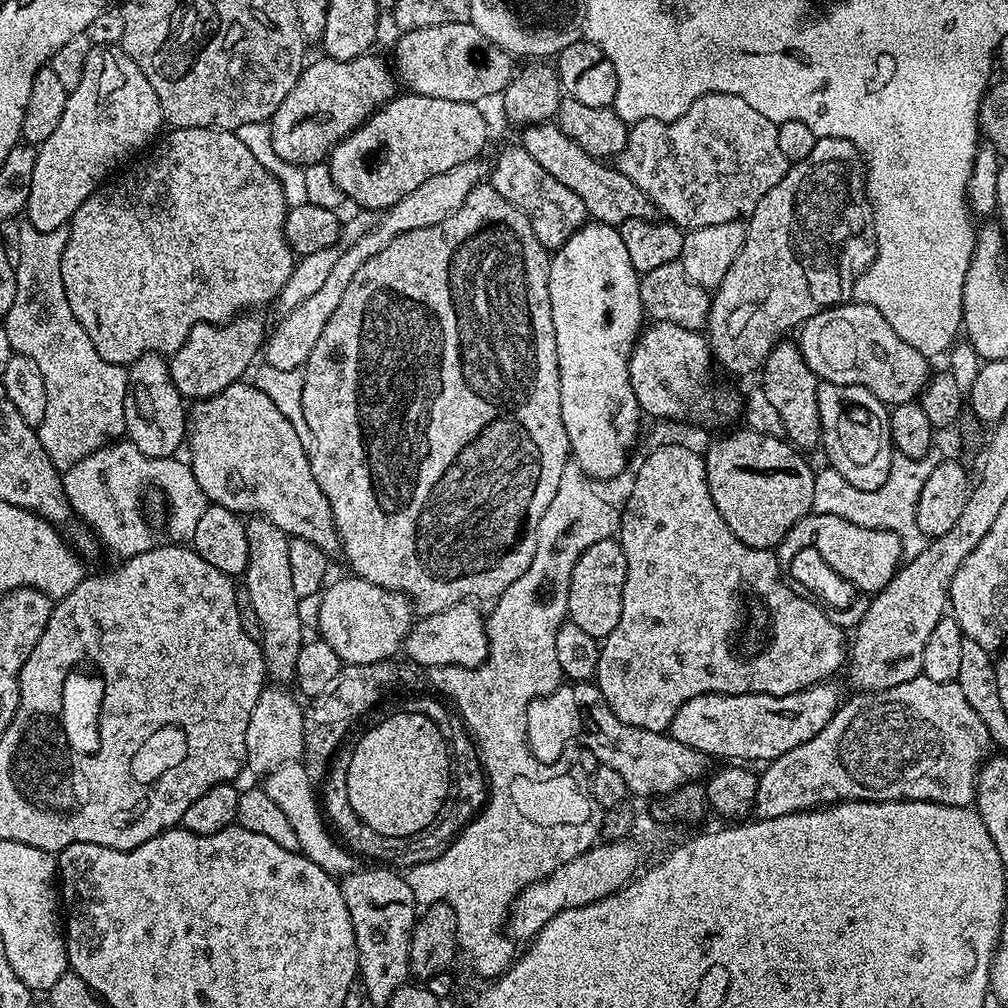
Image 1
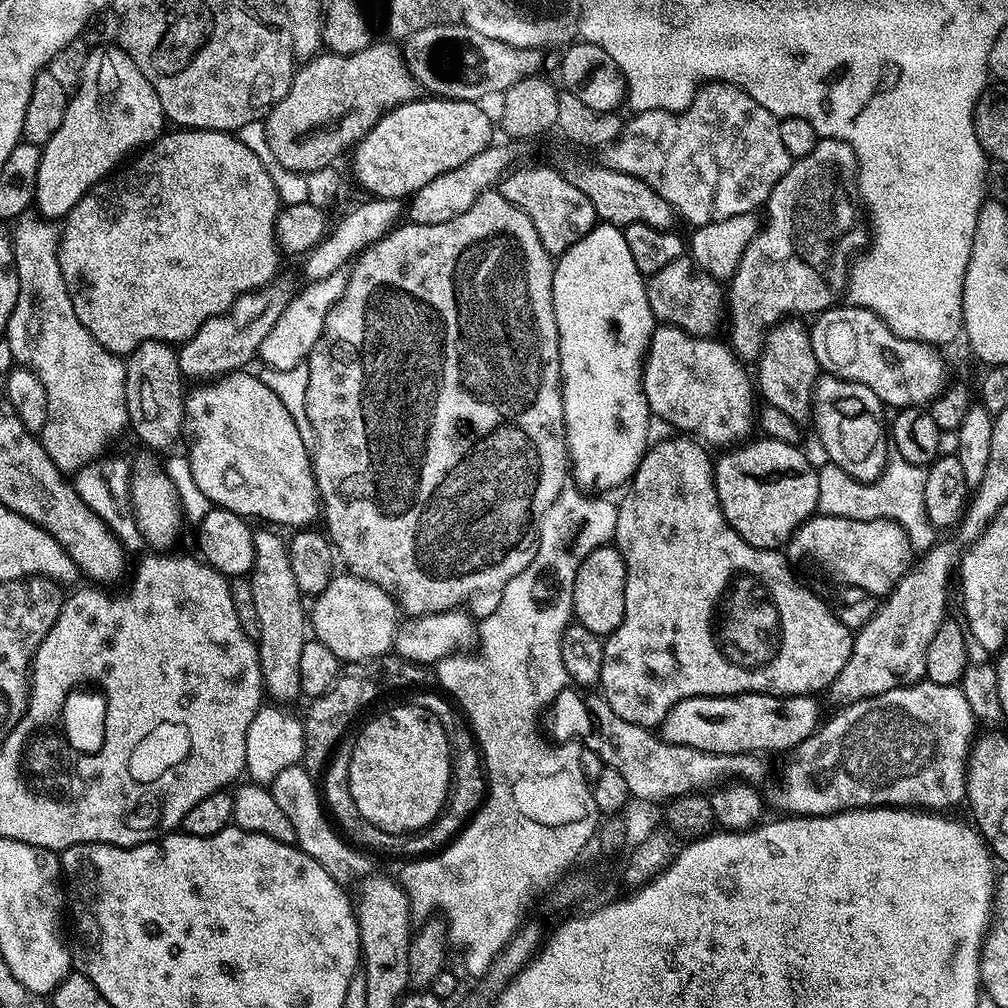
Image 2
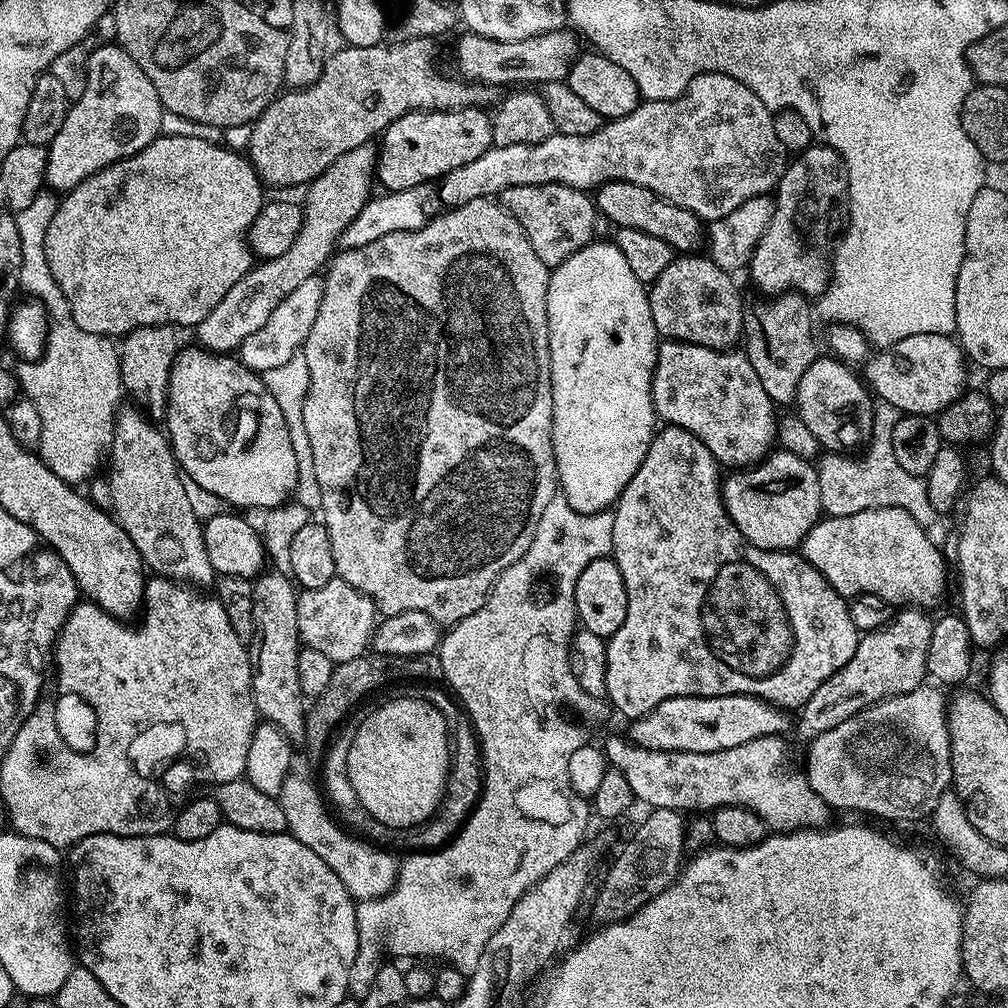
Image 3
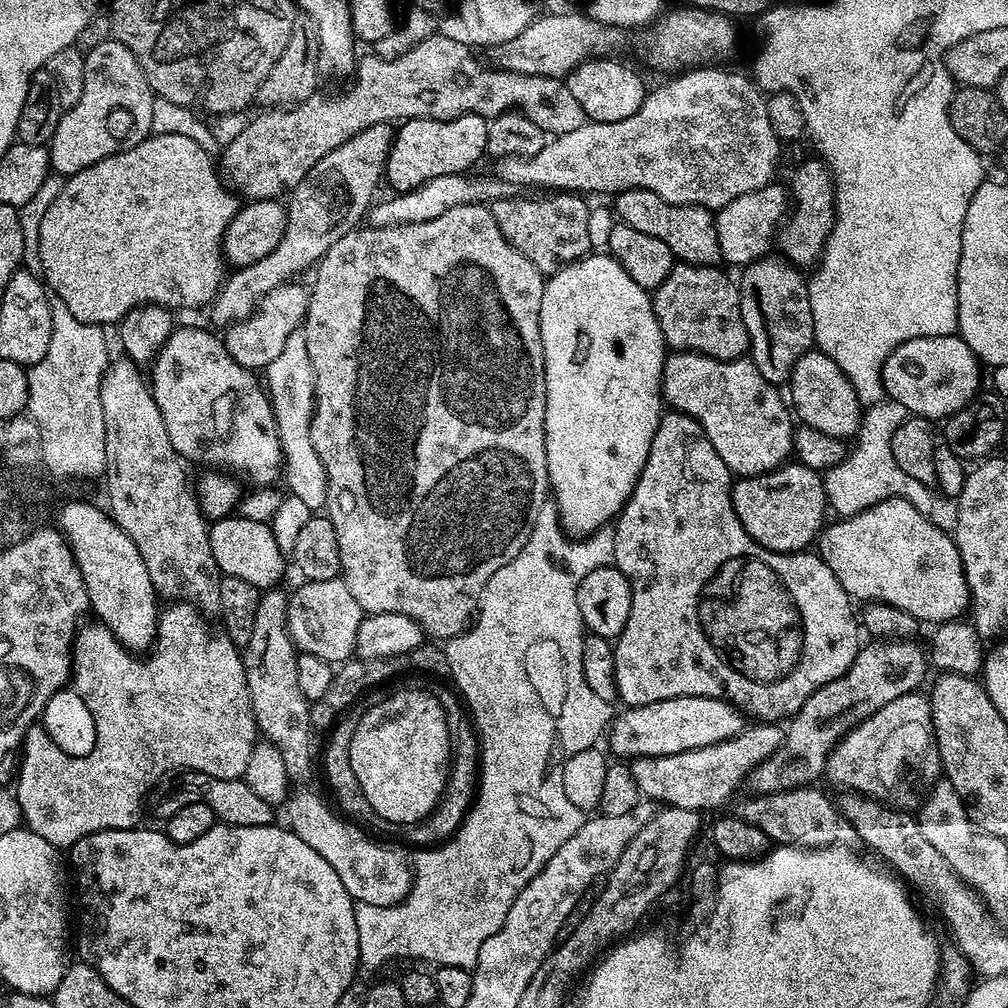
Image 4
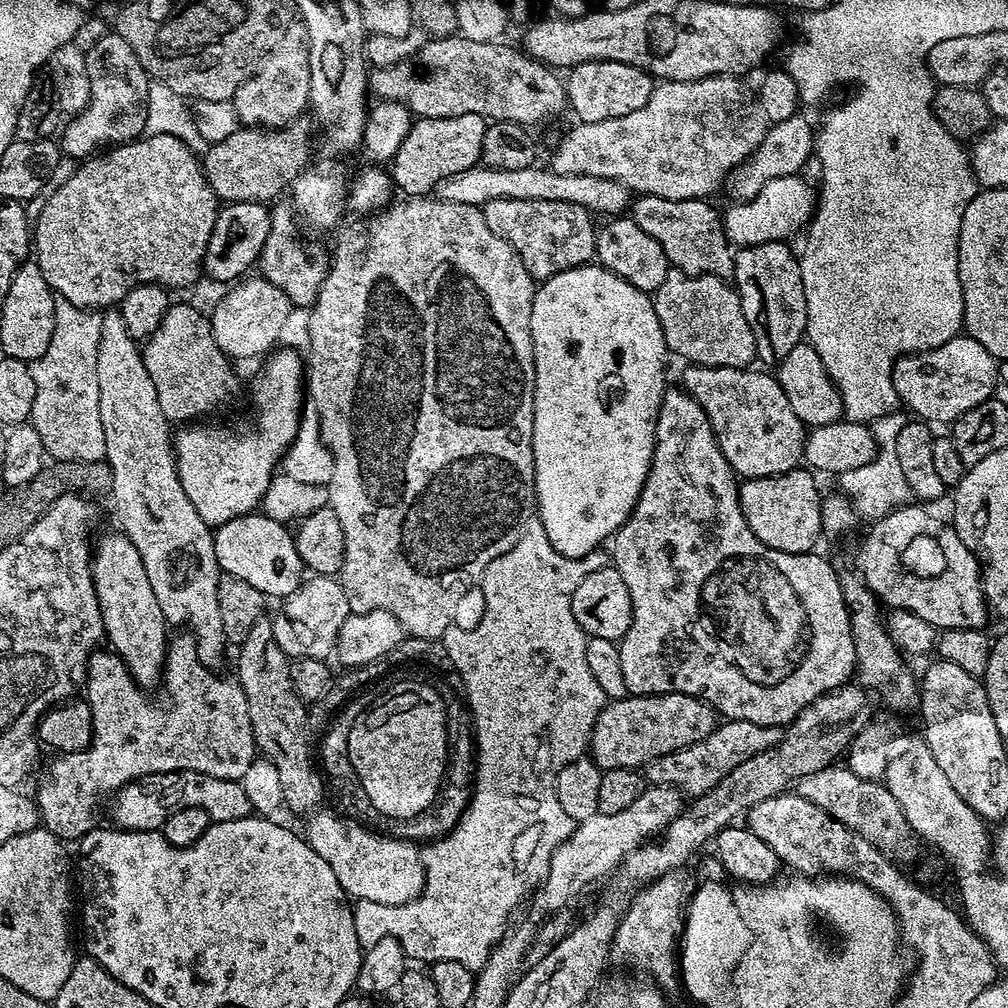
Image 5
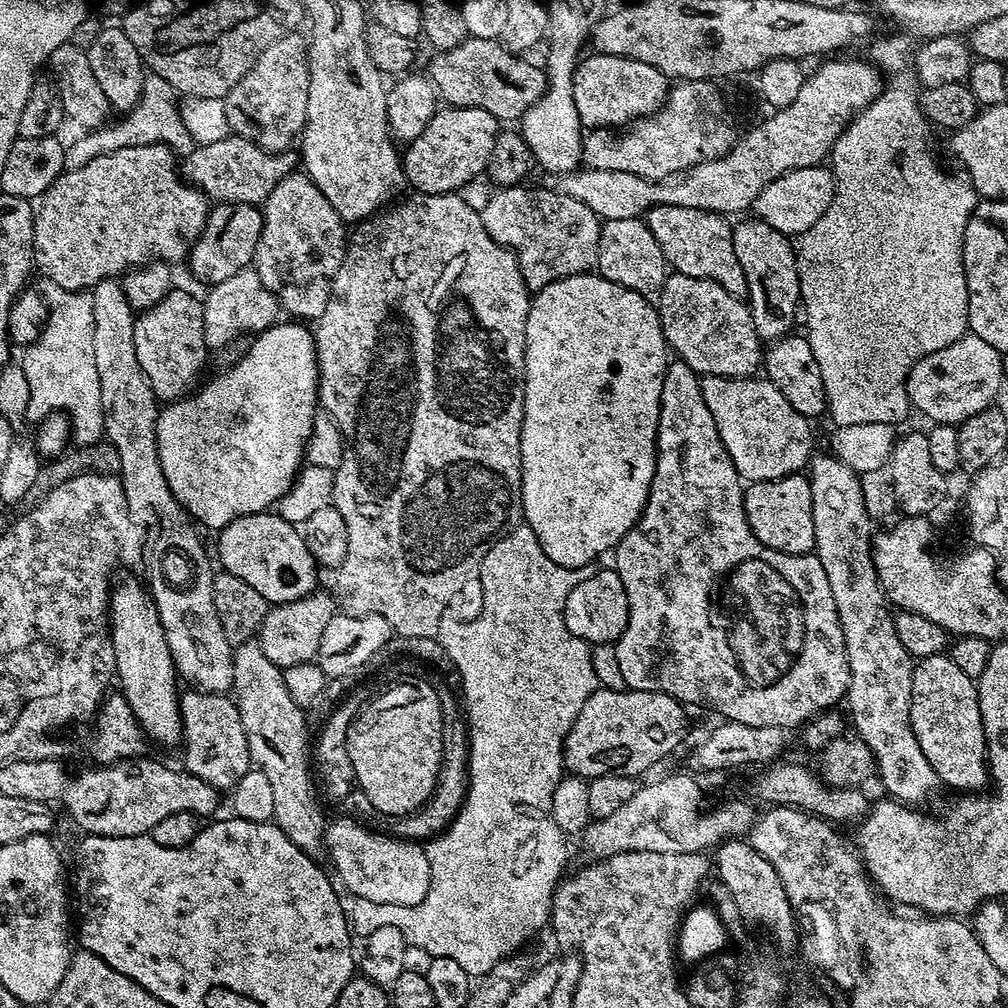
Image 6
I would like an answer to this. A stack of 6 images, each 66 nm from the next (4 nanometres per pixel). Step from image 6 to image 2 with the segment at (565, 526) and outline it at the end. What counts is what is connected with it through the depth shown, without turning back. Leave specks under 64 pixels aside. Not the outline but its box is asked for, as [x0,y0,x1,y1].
[552,223,658,494]

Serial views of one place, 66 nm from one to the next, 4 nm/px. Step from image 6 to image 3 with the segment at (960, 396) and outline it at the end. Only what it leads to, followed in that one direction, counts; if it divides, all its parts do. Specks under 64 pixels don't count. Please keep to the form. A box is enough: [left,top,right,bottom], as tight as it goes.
[867,334,969,417]

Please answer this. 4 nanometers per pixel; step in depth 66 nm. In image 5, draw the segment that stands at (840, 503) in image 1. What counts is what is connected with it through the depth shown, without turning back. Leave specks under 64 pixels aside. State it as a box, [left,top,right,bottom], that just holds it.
[838,410,913,522]

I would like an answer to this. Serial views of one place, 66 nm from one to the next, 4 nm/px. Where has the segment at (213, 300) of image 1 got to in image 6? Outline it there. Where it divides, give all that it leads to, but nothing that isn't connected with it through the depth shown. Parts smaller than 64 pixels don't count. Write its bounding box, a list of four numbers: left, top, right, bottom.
[32,143,210,292]

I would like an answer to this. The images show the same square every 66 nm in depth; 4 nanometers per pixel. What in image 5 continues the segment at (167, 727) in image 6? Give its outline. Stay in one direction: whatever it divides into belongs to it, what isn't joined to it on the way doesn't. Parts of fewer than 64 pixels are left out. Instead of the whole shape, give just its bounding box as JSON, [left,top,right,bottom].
[92,530,170,690]

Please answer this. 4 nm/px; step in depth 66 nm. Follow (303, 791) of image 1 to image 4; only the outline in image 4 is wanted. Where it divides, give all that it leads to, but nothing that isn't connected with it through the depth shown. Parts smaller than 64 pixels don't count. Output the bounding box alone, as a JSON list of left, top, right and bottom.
[286,791,412,906]

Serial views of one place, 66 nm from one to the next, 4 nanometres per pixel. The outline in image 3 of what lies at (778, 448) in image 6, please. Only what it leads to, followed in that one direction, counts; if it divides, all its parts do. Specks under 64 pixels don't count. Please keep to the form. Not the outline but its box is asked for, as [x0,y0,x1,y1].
[652,339,777,470]

